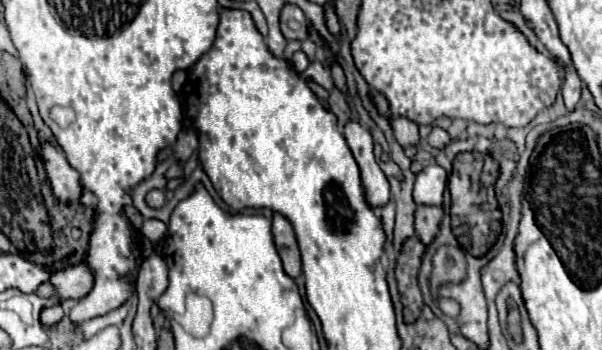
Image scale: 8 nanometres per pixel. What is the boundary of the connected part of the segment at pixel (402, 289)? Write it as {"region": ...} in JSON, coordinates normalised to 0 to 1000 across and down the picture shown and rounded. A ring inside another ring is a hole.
{"region":[[[688,669],[688,674],[671,686],[664,731],[658,737],[654,783],[658,783],[664,857],[668,857],[668,874],[671,874],[671,920],[688,920],[691,909],[698,909],[698,891],[701,891],[701,874],[704,874],[698,823],[694,823],[694,806],[691,806],[704,709],[708,703]]]}

